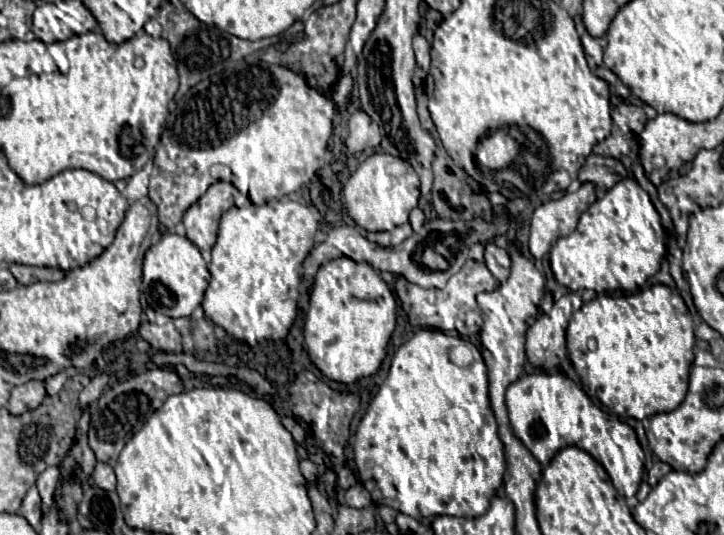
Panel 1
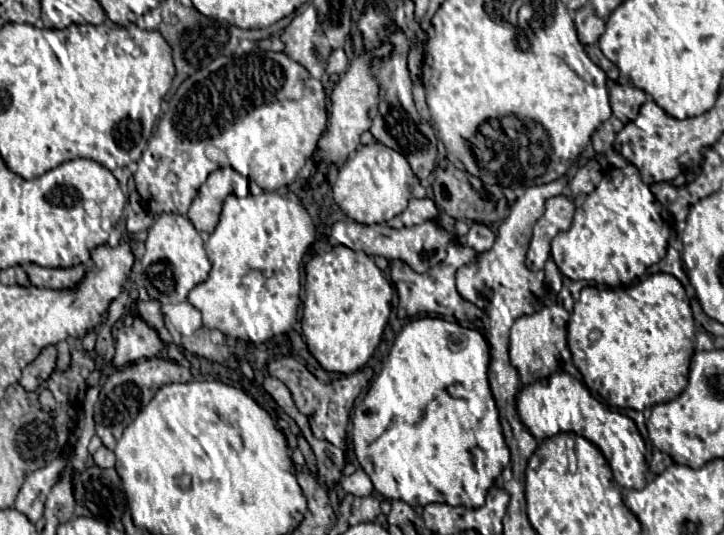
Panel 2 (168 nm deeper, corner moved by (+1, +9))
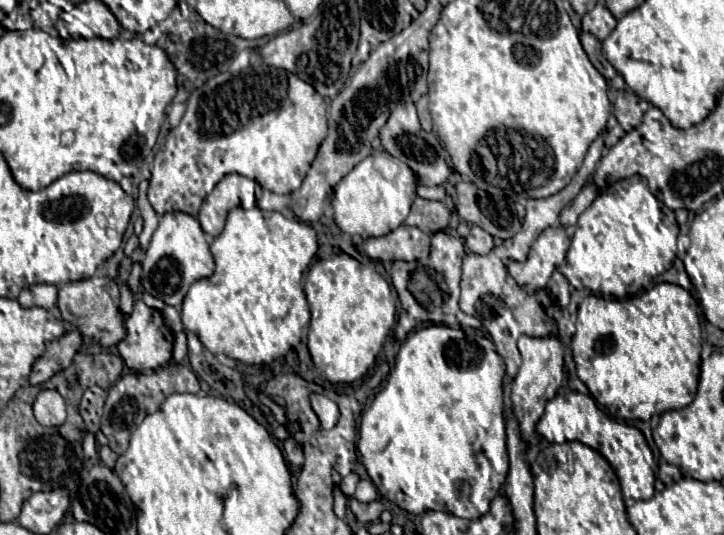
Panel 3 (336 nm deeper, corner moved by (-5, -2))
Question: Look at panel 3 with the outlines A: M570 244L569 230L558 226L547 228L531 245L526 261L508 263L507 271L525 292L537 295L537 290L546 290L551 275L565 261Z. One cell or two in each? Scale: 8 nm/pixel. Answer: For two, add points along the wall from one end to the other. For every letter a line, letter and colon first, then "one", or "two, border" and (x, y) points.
A: one

